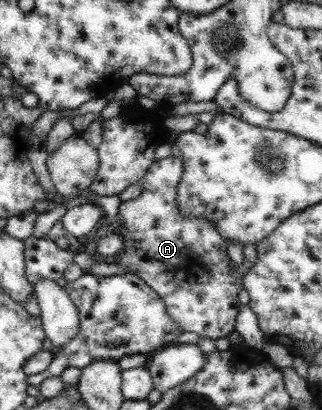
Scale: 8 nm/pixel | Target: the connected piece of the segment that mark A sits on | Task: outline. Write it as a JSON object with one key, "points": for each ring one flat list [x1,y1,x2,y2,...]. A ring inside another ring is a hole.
{"points":[[178,157,155,159,148,167,146,174,139,180,142,187,140,194,126,202,121,202,118,206,118,216,120,216,120,226,114,229,108,223,105,232,116,234,122,240,122,249,112,258,112,263,118,266,126,266,130,274,135,274,141,278,146,286,149,286,159,299,164,303,166,314,172,322,184,332,192,332,198,338,208,338,216,341,219,338,228,336,234,331,235,316,239,307,237,294,242,290,243,269,233,269,230,259,226,254,227,242,215,229,213,222,205,218,195,216,184,216,179,211,176,193,177,184,181,179,183,164],[158,274,175,274,175,280,154,280]]}

